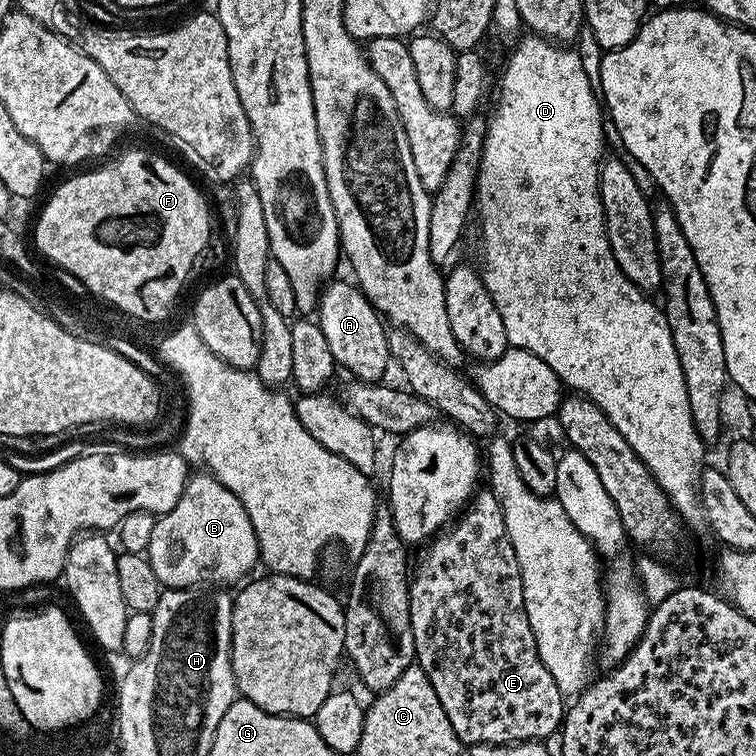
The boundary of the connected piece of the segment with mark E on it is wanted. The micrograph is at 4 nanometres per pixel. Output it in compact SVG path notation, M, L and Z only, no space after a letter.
M490 490L477 491L467 507L459 513L458 519L449 523L439 534L431 537L426 547L428 549L421 554L420 561L416 564L416 573L414 571L411 573L409 583L408 609L410 626L414 634L415 663L426 674L426 678L430 678L430 686L434 686L434 694L438 694L438 702L442 702L442 710L446 710L446 718L450 718L450 726L454 726L454 734L458 734L461 745L527 744L547 741L549 739L547 736L555 737L561 731L564 722L566 696L554 682L550 670L546 670L538 654L534 630L524 609L522 570L518 566L518 554L514 554L514 546L506 534L506 522L496 495Z

